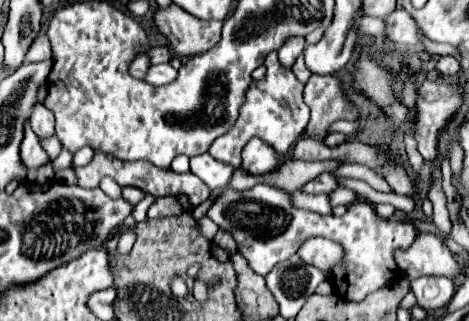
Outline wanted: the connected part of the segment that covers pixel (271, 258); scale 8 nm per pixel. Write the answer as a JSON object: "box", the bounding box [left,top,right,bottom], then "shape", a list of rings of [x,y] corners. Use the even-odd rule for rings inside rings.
{"box":[207,184,413,302],"shape":[[[257,184],[249,190],[225,190],[209,206],[207,216],[237,242],[237,254],[241,254],[249,268],[261,276],[267,276],[275,264],[287,260],[297,252],[303,240],[309,236],[325,236],[344,248],[341,266],[331,270],[331,281],[336,292],[347,302],[361,302],[369,292],[379,290],[385,282],[395,280],[397,264],[393,260],[395,248],[407,248],[413,242],[413,224],[403,224],[395,218],[381,220],[367,202],[355,202],[343,216],[321,216],[305,210],[297,210],[291,204],[289,192]]]}

